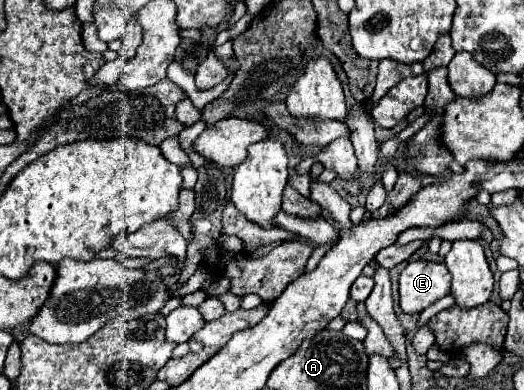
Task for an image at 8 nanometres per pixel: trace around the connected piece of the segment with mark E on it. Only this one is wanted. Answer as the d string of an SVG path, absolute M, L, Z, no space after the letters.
M412 260L400 274L398 292L400 308L406 314L418 314L450 292L450 272L438 262Z

